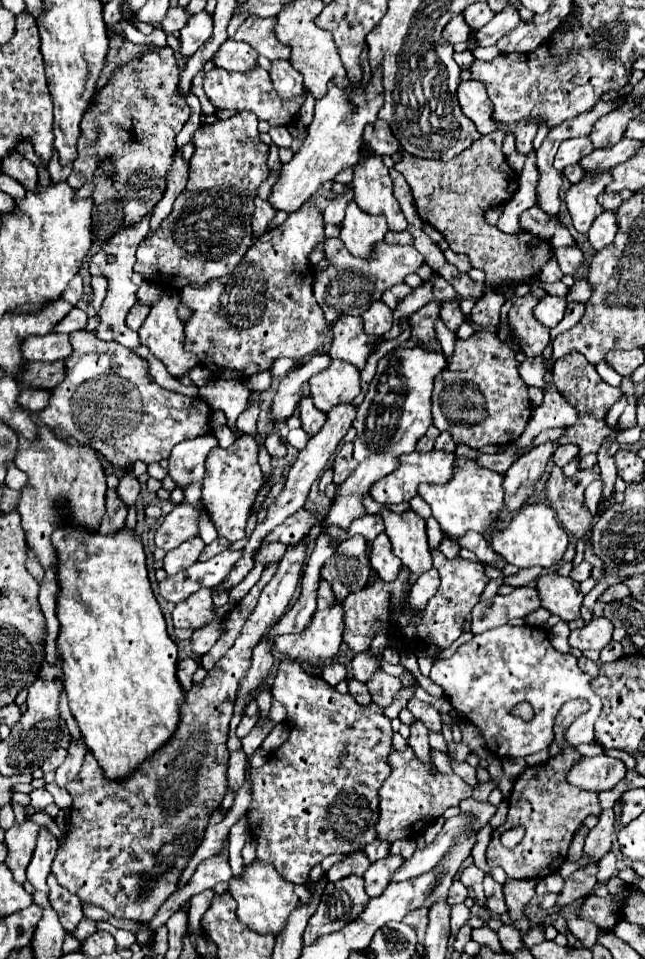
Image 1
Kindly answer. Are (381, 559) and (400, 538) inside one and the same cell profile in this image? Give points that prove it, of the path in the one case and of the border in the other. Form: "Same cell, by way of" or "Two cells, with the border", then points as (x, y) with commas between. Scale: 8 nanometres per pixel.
Two cells, with the border (385, 532), (385, 534), (389, 537), (392, 553), (396, 555), (398, 559), (400, 559), (403, 568)

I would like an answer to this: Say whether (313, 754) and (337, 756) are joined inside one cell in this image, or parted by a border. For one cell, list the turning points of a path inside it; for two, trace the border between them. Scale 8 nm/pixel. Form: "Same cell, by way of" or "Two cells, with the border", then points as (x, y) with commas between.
Same cell, by way of (324, 760)

